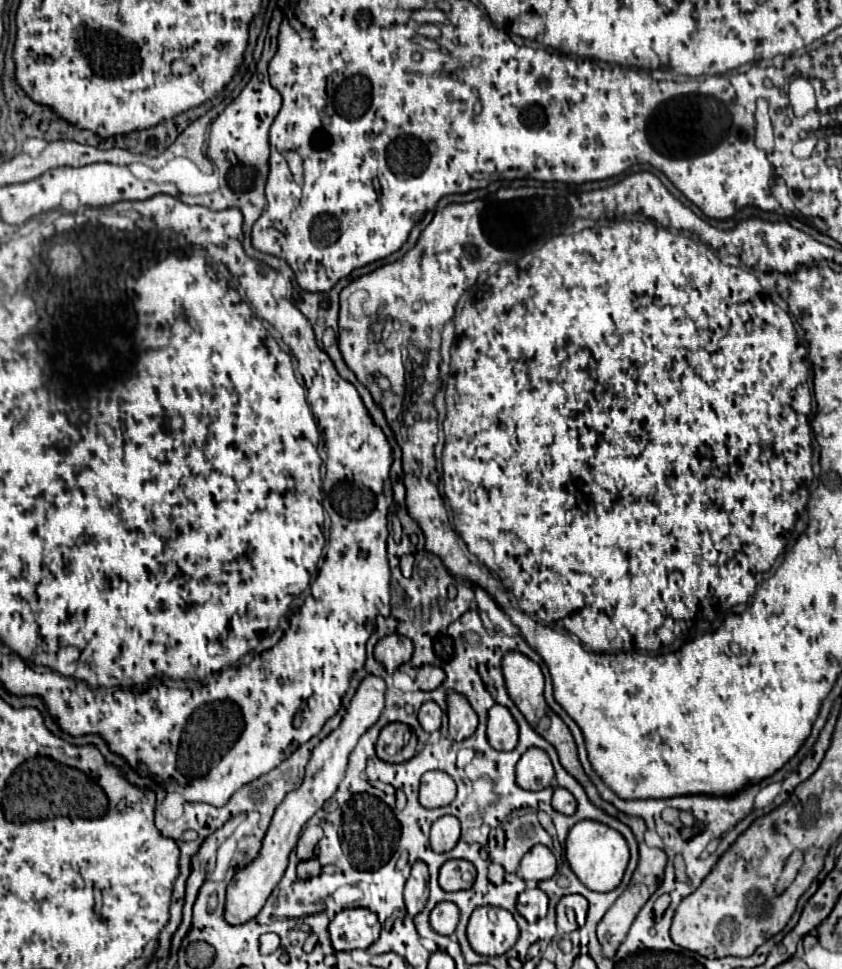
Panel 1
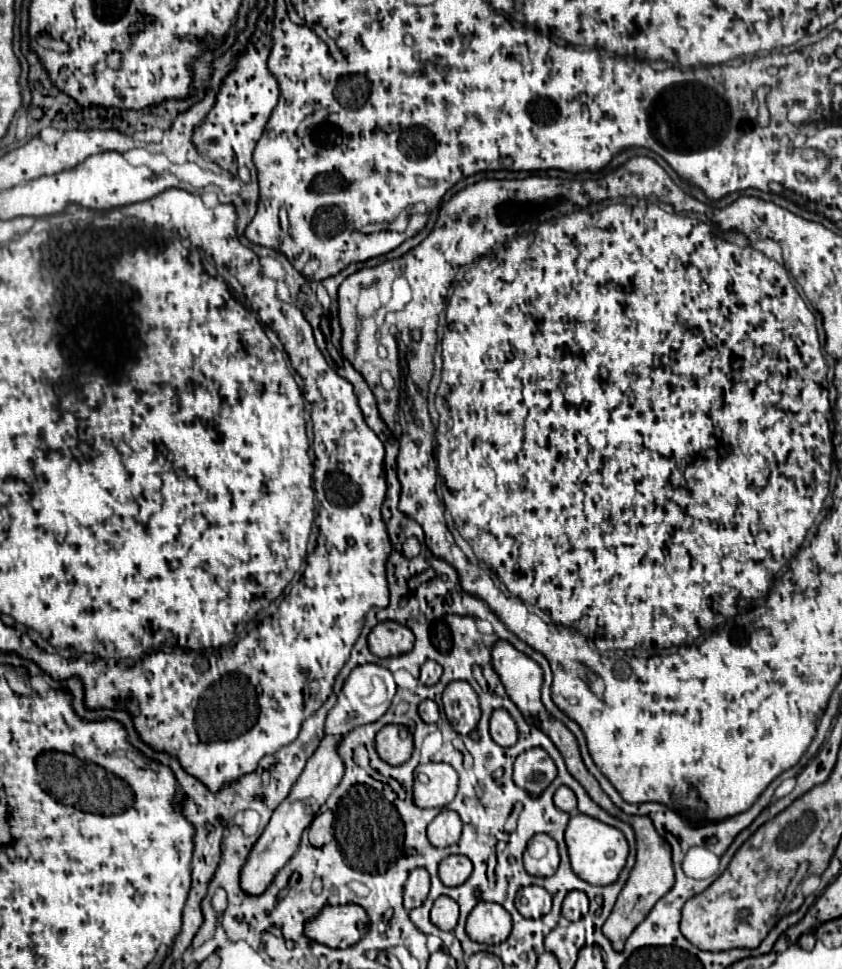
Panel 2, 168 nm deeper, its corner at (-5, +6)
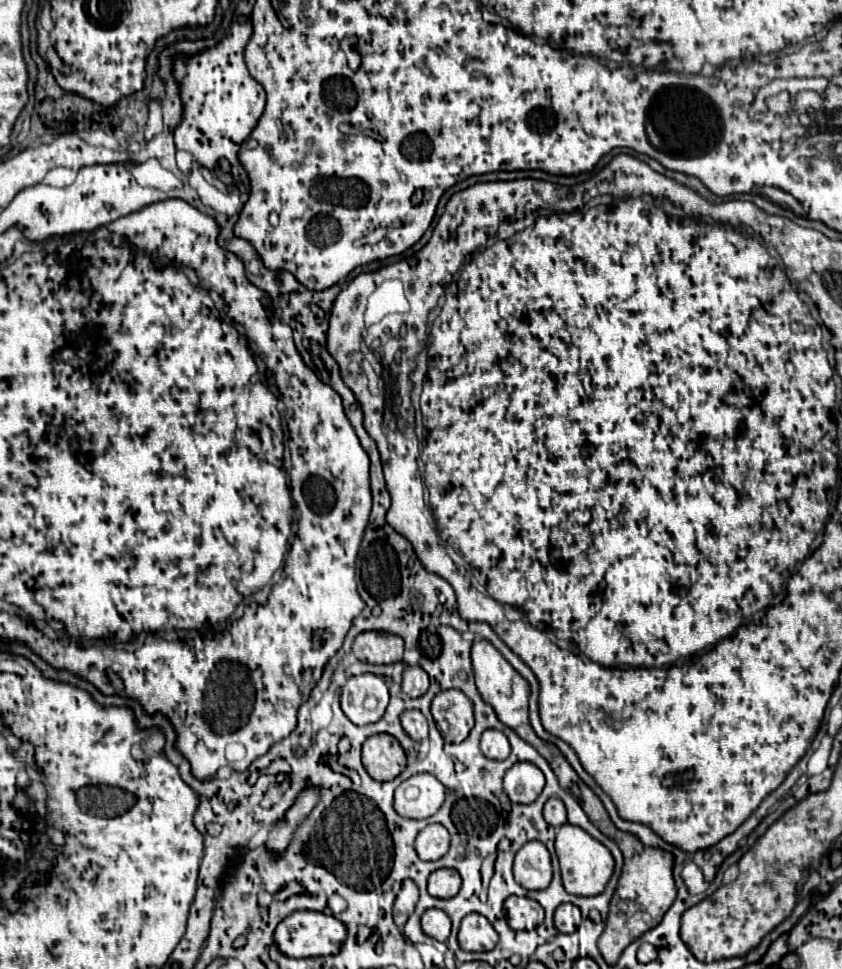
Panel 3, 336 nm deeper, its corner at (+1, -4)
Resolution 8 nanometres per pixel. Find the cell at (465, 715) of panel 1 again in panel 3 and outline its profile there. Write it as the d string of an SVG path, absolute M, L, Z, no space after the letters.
M459 689L437 693L431 703L431 713L437 723L443 719L449 723L449 733L445 735L447 743L461 743L473 729L473 705Z

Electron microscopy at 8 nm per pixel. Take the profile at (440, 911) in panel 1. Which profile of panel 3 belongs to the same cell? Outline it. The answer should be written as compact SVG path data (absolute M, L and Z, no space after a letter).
M427 909L421 915L421 927L429 937L433 937L437 941L447 941L449 933L451 933L451 919L441 909Z

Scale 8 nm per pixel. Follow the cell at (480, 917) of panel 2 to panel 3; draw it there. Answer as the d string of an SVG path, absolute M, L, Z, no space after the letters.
M469 913L461 921L459 929L459 947L463 951L491 951L499 941L499 933L491 923L479 915L479 913Z

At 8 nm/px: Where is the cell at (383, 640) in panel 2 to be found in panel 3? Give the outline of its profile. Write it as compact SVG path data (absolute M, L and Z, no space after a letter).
M365 631L357 635L353 643L353 653L359 661L377 665L403 661L403 639L391 633Z

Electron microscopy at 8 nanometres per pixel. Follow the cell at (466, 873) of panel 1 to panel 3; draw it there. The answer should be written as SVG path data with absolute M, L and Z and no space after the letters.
M437 869L429 875L429 893L439 899L455 897L461 889L461 875L455 869Z

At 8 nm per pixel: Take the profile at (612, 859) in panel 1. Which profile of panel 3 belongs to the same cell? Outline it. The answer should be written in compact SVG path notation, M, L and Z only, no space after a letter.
M561 825L561 829L557 831L557 839L555 839L555 851L559 857L559 865L561 865L561 877L563 877L563 885L569 893L573 895L599 895L605 891L607 881L613 875L613 855L611 851L607 851L607 847L603 843L599 843L597 839L593 839L587 831L583 831L581 827L575 825Z

